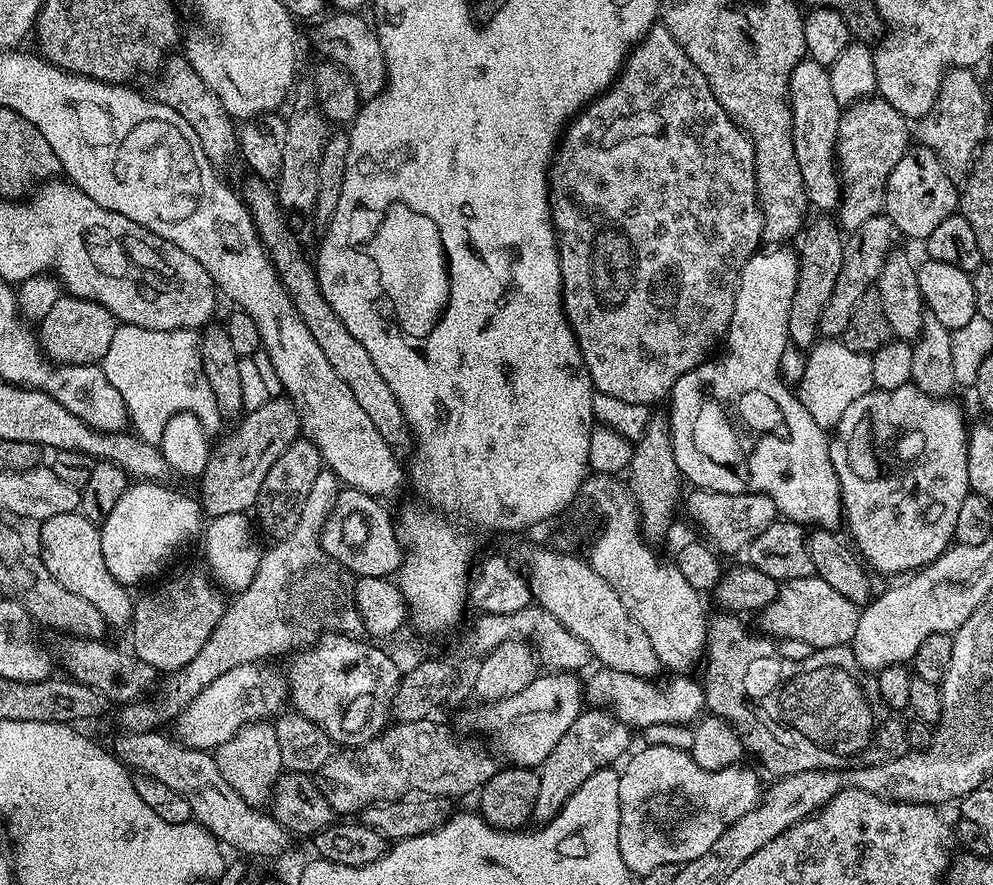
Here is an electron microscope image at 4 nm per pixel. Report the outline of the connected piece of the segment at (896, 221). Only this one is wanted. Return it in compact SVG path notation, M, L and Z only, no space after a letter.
M923 146L909 147L908 151L902 154L898 166L890 170L890 178L886 182L884 191L884 212L892 219L892 224L901 237L909 236L912 240L927 241L930 234L934 234L940 223L946 222L946 218L954 215L958 208L958 184L953 177L938 162L934 150Z

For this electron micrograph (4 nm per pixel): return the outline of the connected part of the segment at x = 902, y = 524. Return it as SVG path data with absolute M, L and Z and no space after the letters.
M911 382L903 384L901 388L871 390L862 394L857 401L850 403L845 414L842 415L841 420L837 422L834 431L831 433L828 441L828 453L836 475L836 482L840 487L840 501L844 503L842 520L846 528L848 524L848 532L852 535L853 541L851 540L851 543L854 545L855 551L859 553L863 563L869 569L872 567L877 568L880 572L911 574L921 568L925 568L930 562L934 562L953 543L954 521L958 518L958 510L962 507L962 502L970 495L968 475L966 474L970 428L967 423L964 425L963 410L954 401L948 399L952 398L928 396Z

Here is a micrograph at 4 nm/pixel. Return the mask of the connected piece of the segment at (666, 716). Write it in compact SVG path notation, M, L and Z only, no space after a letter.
M603 666L597 669L597 672L583 685L585 701L589 705L611 712L623 724L628 725L629 729L656 728L659 724L691 725L705 711L701 681L691 680L693 678L691 675L673 675L668 688L659 688L655 679L646 676L626 674Z

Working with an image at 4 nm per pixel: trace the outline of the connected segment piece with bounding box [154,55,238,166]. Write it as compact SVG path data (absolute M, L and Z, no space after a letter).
M177 56L167 59L154 99L159 104L170 106L170 110L178 110L178 114L186 118L186 123L194 129L194 134L198 134L198 142L202 142L202 150L206 150L206 158L210 158L212 164L217 166L228 164L232 160L232 155L235 157L238 152L237 125L222 106L220 99L206 86L202 78L198 77L187 57Z

